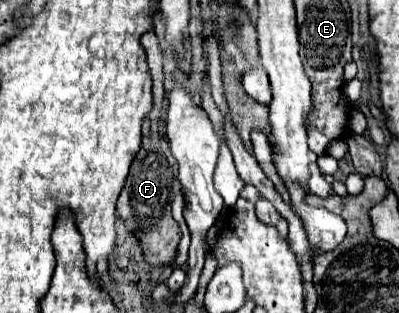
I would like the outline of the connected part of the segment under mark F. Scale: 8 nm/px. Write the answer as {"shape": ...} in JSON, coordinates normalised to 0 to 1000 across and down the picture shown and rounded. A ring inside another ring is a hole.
{"shape":[[[371,99],[356,112],[356,144],[366,157],[376,233],[386,252],[386,278],[381,278],[386,348],[371,367],[376,412],[356,438],[356,476],[336,502],[326,553],[306,597],[306,617],[296,629],[291,681],[311,706],[316,732],[346,764],[356,808],[361,808],[361,834],[376,853],[411,853],[411,847],[431,847],[436,815],[441,815],[441,783],[456,757],[441,706],[431,700],[431,681],[426,681],[431,642],[436,642],[441,617],[451,617],[446,521],[436,514],[421,457],[396,431],[396,374],[401,374],[401,355],[411,348],[411,284],[406,284],[411,246],[406,246],[406,176],[401,176],[401,150],[396,150],[396,125],[391,125],[386,99]]]}

